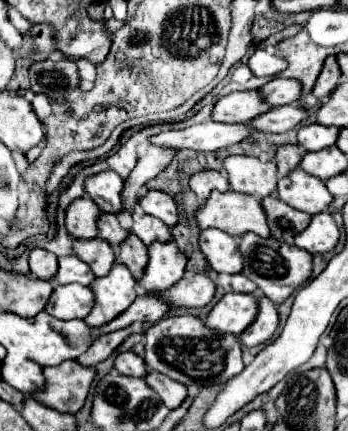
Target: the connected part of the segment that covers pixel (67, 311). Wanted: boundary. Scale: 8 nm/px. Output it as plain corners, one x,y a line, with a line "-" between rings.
81,284
57,286
49,300
47,312
61,320
73,320
73,318
83,320
91,312
93,300
95,300
93,290
87,286

